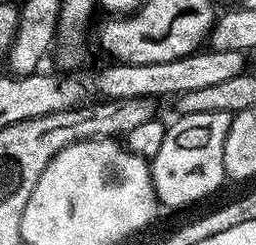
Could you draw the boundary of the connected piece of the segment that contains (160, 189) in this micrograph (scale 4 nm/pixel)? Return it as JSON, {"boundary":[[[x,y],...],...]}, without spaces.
{"boundary":[[[191,113],[190,115],[183,115],[174,118],[174,123],[170,122],[165,128],[165,136],[163,137],[162,144],[159,148],[159,153],[155,153],[151,159],[151,170],[153,172],[153,191],[157,194],[157,202],[162,208],[165,207],[185,207],[188,203],[197,203],[200,199],[205,199],[217,187],[217,171],[218,175],[224,172],[225,166],[223,165],[223,145],[225,138],[229,132],[230,113]]]}

